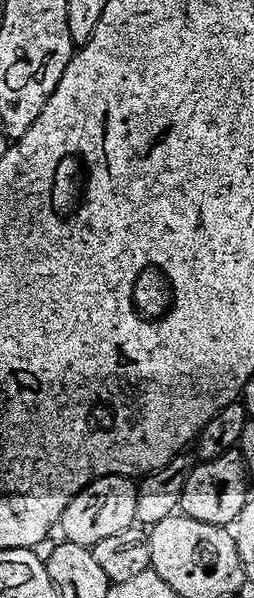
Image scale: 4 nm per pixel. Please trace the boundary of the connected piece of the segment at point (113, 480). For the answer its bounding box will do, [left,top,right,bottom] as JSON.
[60,474,138,546]

